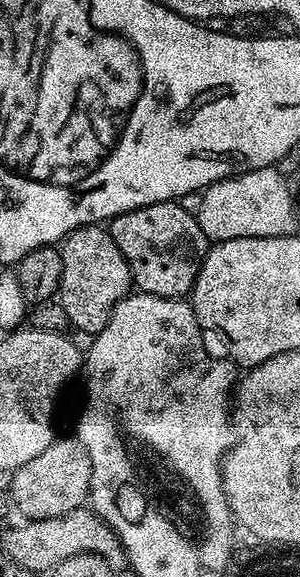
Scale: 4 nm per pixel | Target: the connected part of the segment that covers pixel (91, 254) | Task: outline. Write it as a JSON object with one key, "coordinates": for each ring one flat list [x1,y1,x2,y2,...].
{"coordinates":[[101,225,77,227,61,240,59,250,63,261,59,300,69,318,69,326,96,335,107,325,115,305,134,290,131,269,123,253,119,253,119,245,115,245,108,230]]}

